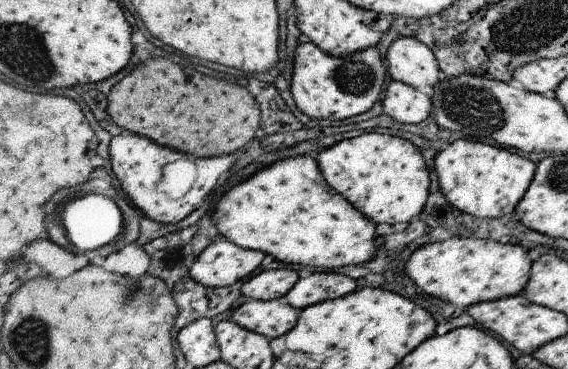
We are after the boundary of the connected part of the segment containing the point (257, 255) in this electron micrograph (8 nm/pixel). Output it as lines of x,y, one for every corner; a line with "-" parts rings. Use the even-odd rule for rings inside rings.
219,239
209,244
192,263
190,274
195,282
210,288
232,286
255,273
263,261
263,252
248,250

